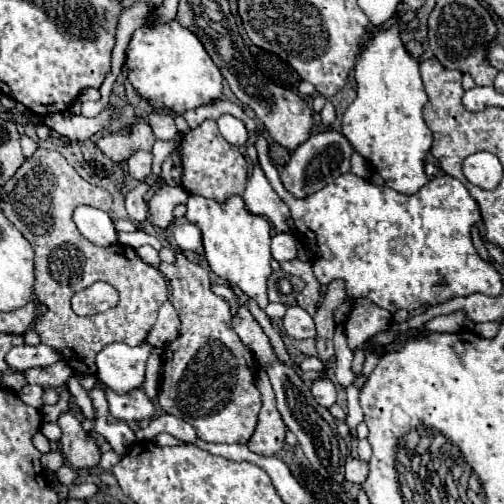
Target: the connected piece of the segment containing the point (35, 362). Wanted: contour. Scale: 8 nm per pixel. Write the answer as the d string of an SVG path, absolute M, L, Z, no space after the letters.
M22 344L22 346L14 346L6 354L6 364L18 372L26 372L28 368L34 368L34 366L44 368L44 366L50 366L58 360L62 360L62 356L58 356L58 352L48 348L46 344L40 344L40 346Z

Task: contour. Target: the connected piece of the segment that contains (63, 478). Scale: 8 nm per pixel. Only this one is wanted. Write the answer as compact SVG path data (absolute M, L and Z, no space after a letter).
M66 464L66 466L62 466L56 474L58 474L58 480L60 480L64 486L72 486L72 484L74 484L74 480L78 478L76 470L72 470L68 464Z

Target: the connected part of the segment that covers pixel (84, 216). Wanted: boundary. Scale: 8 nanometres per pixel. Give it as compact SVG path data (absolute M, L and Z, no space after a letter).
M78 206L74 210L74 222L80 234L96 246L112 246L118 242L114 222L104 210L92 206Z

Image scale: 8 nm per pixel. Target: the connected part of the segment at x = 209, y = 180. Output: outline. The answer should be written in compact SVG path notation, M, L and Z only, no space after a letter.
M206 120L198 128L186 132L180 142L178 154L182 158L182 188L188 194L198 194L216 202L226 202L230 196L244 194L248 180L246 158L238 152L236 146L222 138L214 120Z

